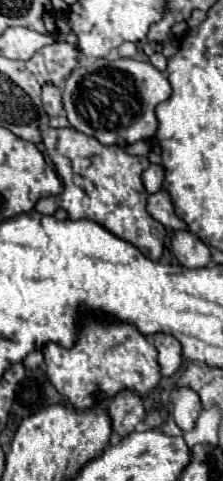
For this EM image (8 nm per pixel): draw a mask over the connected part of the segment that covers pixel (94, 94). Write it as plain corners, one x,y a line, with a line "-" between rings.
93,59
87,61
93,65
79,65
77,69
71,71
71,75
65,79
65,89
63,89
63,109
67,111
69,123
85,133
93,135
99,143
103,145
119,145
125,147
129,143
135,143
139,139
149,139
157,131
157,119
155,119
155,107
163,101
169,99
171,95
171,85
167,77
157,71
151,63
135,61
135,59

